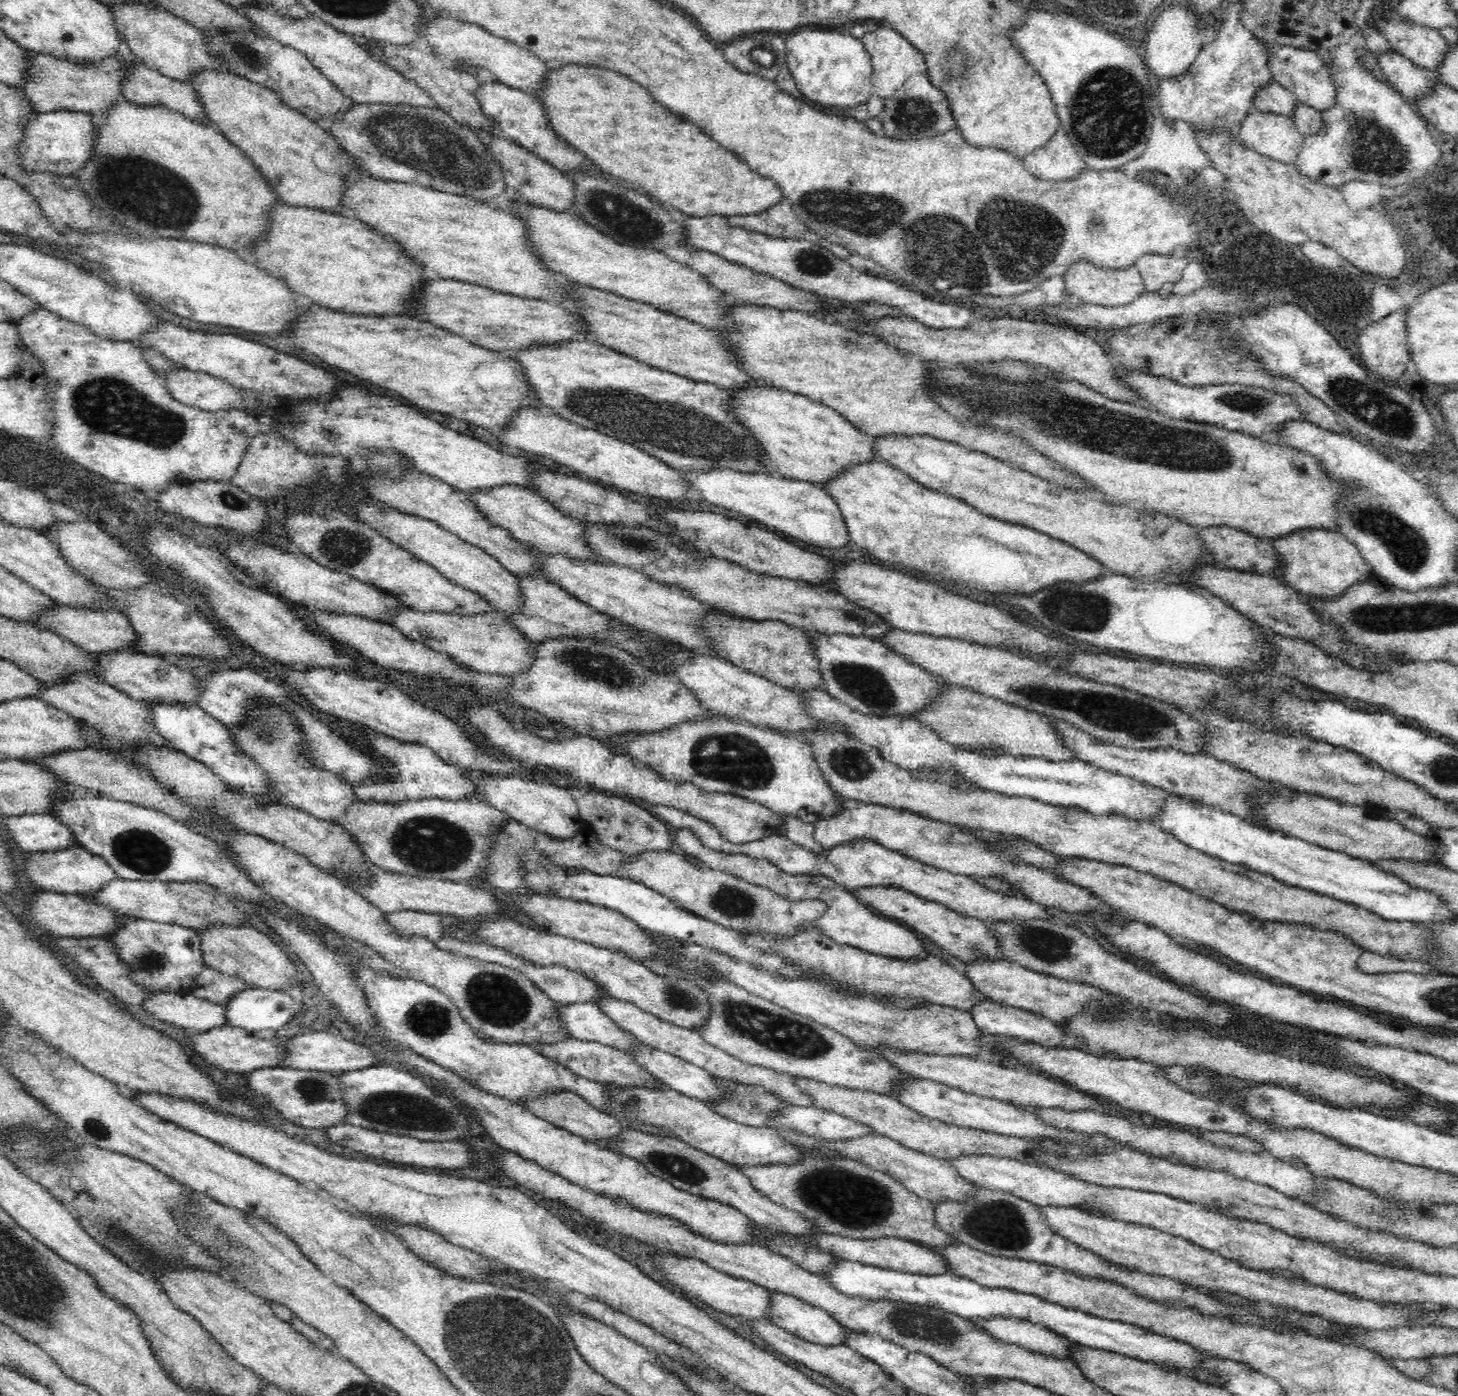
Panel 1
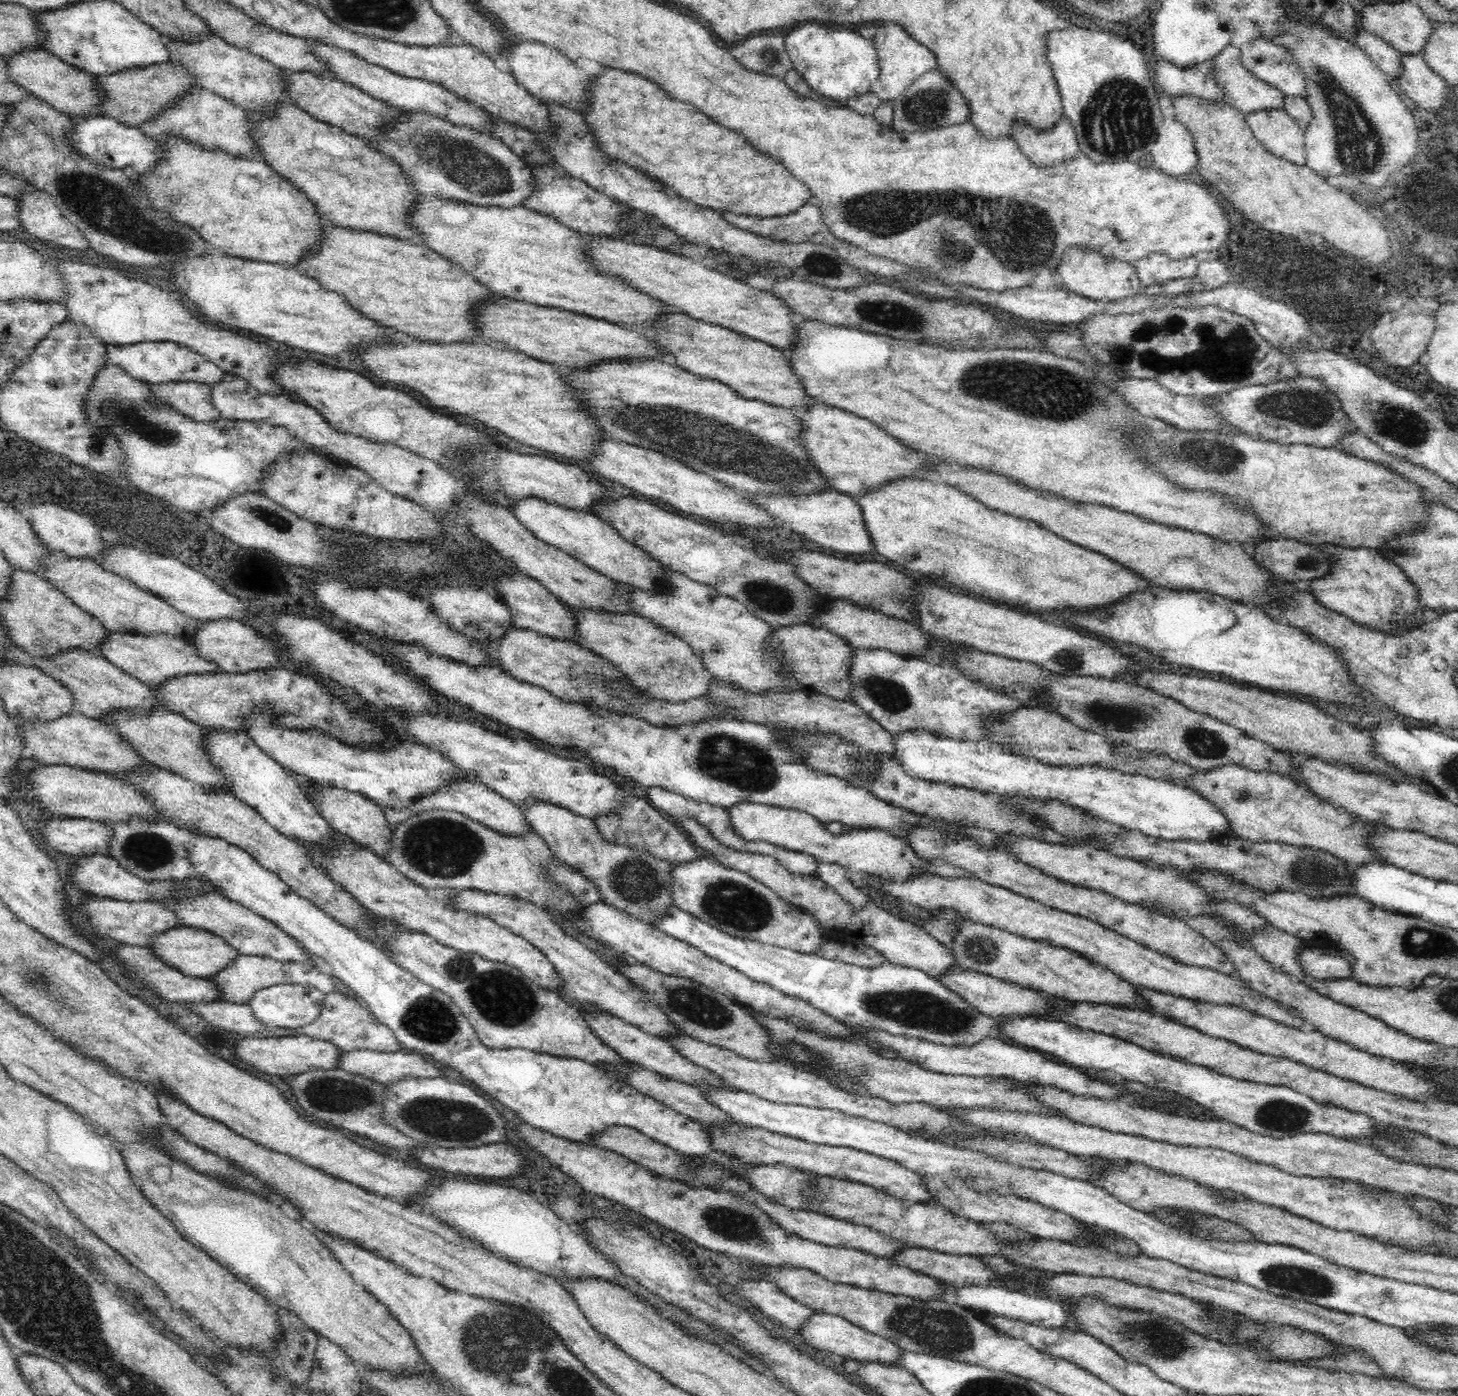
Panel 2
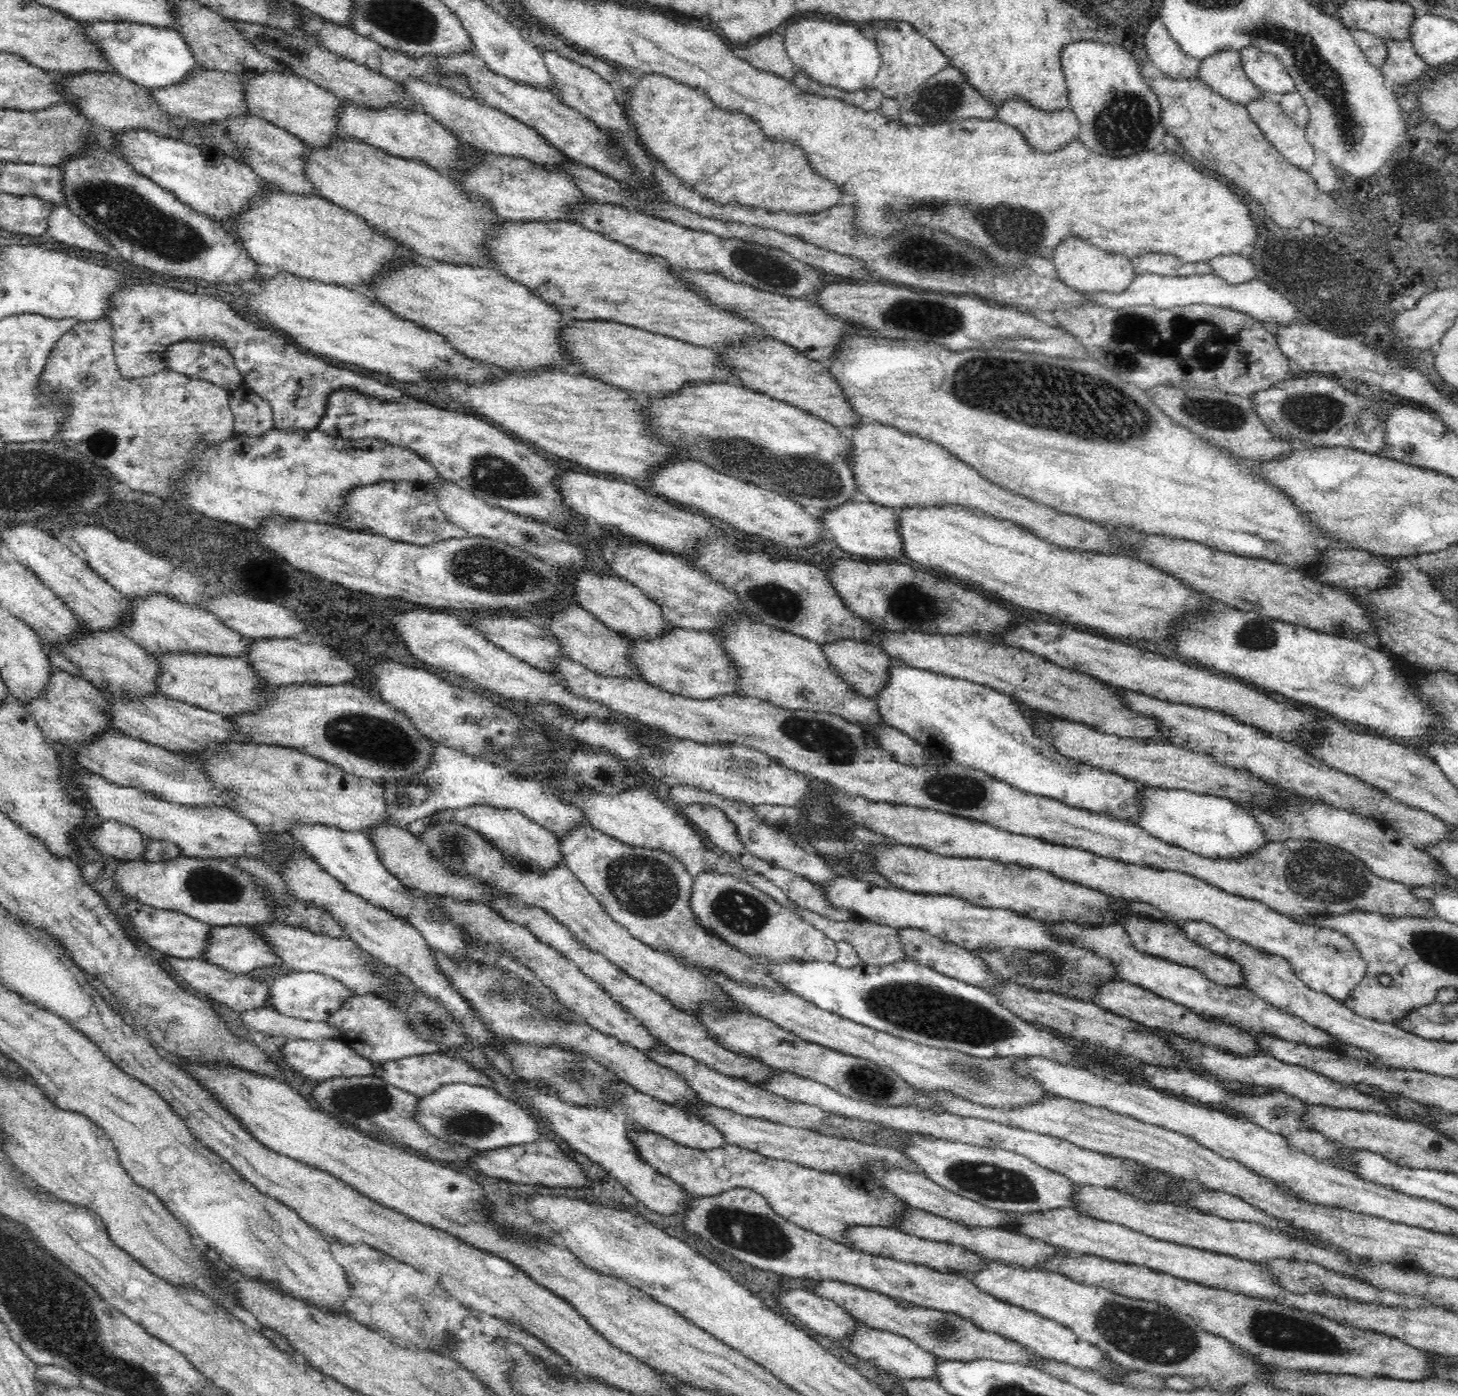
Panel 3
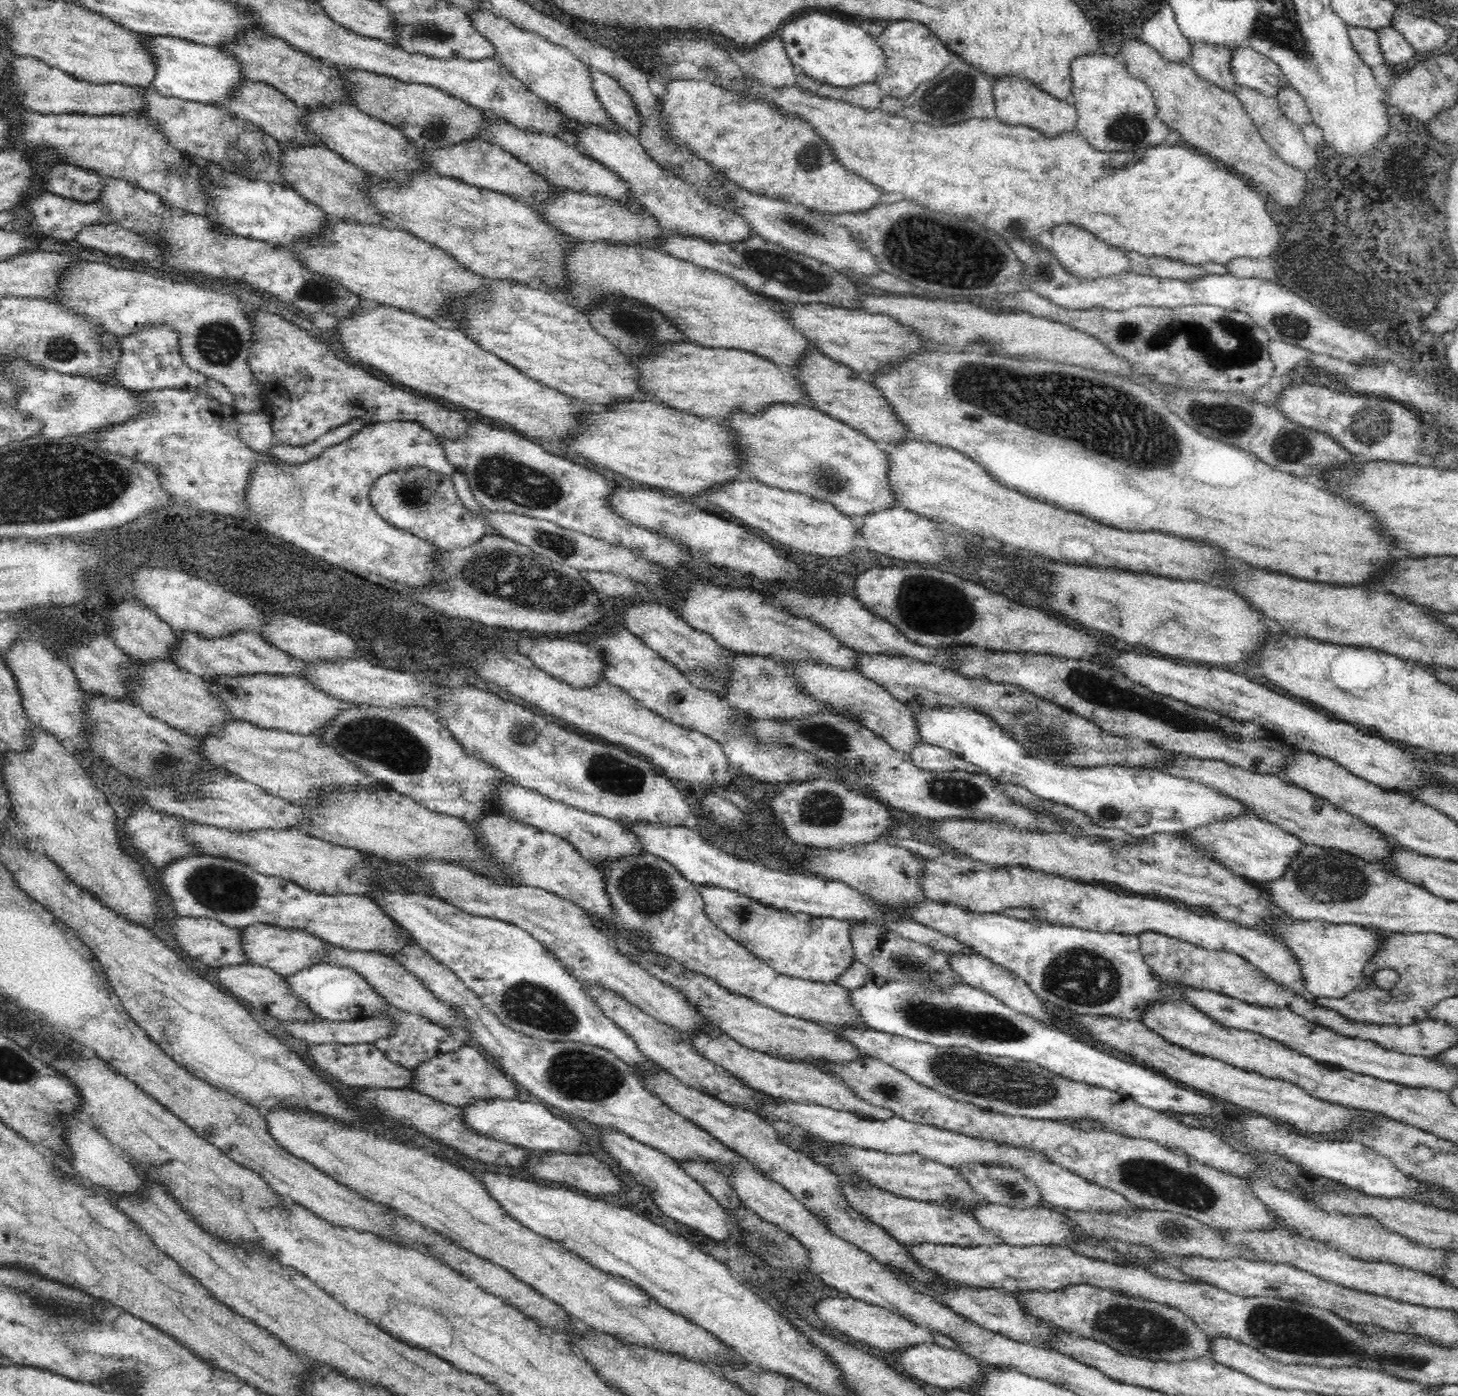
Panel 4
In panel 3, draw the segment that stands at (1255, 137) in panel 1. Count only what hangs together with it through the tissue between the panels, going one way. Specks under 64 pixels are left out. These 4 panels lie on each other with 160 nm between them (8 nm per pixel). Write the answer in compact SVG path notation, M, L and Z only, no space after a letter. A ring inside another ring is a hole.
M1265 95L1245 105L1251 120L1280 154L1296 168L1309 172L1316 162L1314 147L1306 139L1304 130L1296 127L1281 105Z

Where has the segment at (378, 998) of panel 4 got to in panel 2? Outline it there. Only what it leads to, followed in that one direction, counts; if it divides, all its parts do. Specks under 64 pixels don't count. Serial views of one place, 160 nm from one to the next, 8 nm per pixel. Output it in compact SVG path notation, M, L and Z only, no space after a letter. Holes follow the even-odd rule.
M275 984L259 990L250 998L249 1003L252 1005L256 1017L261 1018L267 1026L298 1029L320 1017L325 1007L326 996L327 993L314 985Z

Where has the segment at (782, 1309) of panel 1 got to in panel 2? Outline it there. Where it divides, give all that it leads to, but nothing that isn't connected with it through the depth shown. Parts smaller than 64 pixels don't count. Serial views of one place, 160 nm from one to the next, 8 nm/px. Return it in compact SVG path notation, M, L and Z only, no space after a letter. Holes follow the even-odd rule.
M821 1311L812 1316L804 1327L798 1328L797 1334L815 1348L829 1350L838 1356L859 1363L882 1363L897 1366L898 1362L904 1360L905 1350L888 1337L866 1332L841 1316L830 1315Z

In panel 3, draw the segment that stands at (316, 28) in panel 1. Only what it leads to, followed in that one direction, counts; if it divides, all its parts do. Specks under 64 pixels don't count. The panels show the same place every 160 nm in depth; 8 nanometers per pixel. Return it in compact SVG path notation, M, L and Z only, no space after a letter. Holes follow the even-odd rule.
M410 79L404 84L407 84L409 94L421 104L423 112L432 116L446 129L456 133L458 139L464 143L470 143L476 148L491 152L496 156L517 156L529 160L532 164L550 172L560 173L562 168L566 168L566 164L570 164L570 158L547 141L545 136L500 109L478 100L464 99L446 88L428 85L422 81Z

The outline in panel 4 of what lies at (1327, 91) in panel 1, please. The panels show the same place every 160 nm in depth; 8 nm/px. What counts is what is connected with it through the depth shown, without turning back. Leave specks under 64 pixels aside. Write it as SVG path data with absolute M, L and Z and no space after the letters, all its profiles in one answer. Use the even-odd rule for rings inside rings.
M1252 47L1233 49L1230 71L1238 85L1262 94L1276 96L1287 85L1282 70L1270 58L1255 52Z

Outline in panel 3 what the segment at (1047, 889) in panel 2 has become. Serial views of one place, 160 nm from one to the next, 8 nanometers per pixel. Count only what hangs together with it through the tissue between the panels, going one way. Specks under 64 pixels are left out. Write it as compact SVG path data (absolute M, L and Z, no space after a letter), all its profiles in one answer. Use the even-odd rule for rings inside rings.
M1122 916L1121 924L1126 927L1126 931L1128 931L1136 950L1144 955L1156 956L1159 959L1168 960L1174 964L1194 968L1206 980L1218 986L1227 986L1228 988L1248 987L1248 980L1246 980L1244 969L1242 969L1242 965L1238 961L1219 955L1200 946L1198 943L1188 940L1183 935L1183 932L1175 926L1175 923L1168 921L1168 919L1160 922L1159 920L1156 921L1143 916L1128 916L1128 918Z

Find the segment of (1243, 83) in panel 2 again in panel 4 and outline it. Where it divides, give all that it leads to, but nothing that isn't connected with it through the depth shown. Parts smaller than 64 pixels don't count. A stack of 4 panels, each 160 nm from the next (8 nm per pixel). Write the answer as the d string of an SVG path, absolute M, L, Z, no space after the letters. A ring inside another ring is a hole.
M1192 39L1189 43L1191 54L1188 63L1195 73L1229 92L1235 93L1240 88L1230 71L1233 49L1206 41L1192 41Z

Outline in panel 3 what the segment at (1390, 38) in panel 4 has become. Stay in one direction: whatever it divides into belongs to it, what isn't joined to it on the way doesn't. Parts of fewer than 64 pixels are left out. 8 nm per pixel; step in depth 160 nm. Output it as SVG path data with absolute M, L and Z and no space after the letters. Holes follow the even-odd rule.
M1408 39L1385 40L1386 61L1379 70L1384 75L1385 86L1393 89L1398 84L1420 84L1428 78L1429 66L1416 53L1414 43Z

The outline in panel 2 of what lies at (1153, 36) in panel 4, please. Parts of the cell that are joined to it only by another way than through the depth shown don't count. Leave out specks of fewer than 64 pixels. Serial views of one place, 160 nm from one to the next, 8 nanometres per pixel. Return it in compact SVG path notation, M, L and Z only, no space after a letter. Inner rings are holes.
M1156 56L1155 85L1169 96L1198 96L1214 101L1224 100L1214 81L1214 59L1188 67L1172 64Z

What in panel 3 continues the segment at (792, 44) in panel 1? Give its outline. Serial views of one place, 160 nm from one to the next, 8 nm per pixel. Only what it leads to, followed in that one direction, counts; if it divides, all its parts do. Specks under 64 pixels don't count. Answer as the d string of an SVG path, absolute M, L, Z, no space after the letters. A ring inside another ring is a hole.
M802 20L786 28L785 49L799 73L815 82L845 92L870 88L882 67L882 56L872 40L854 26L836 26L824 20Z

